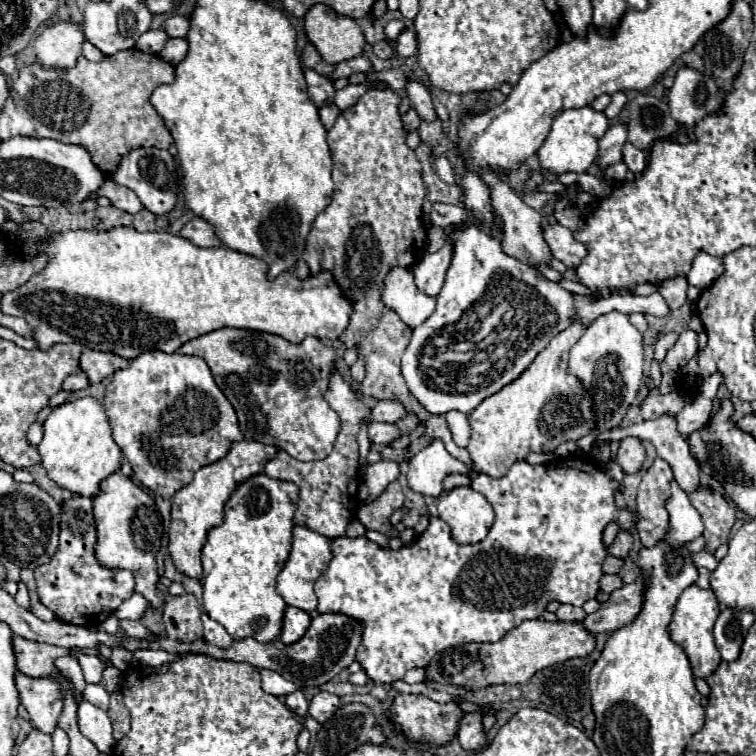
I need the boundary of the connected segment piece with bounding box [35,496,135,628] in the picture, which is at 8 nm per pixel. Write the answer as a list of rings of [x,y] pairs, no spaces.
[[[73,496],[61,504],[59,524],[59,548],[55,556],[35,568],[35,582],[41,602],[55,612],[67,624],[75,626],[99,626],[107,620],[123,600],[133,594],[135,578],[129,570],[107,570],[95,560],[95,520],[93,500],[85,496]]]

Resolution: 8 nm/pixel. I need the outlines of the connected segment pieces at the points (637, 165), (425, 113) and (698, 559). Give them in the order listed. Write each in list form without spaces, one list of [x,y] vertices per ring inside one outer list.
[[[627,142],[625,148],[623,148],[623,162],[627,164],[627,168],[629,168],[633,174],[639,174],[639,172],[643,172],[645,166],[647,166],[647,154]]]
[[[409,80],[405,86],[405,92],[411,100],[411,108],[415,108],[423,120],[435,120],[437,118],[433,104],[431,104],[431,96],[423,84],[419,84],[417,80]]]
[[[701,550],[701,552],[697,552],[697,554],[691,554],[691,558],[693,558],[693,564],[697,566],[697,568],[707,568],[707,570],[715,570],[715,566],[717,566],[717,560],[715,560],[715,556],[713,554],[709,554],[709,552],[705,552],[705,550]]]

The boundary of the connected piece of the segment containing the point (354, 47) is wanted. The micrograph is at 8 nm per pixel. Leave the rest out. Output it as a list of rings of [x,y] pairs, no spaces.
[[[315,4],[305,14],[305,32],[329,64],[351,60],[363,52],[365,38],[359,24],[343,14],[337,14],[325,4]]]

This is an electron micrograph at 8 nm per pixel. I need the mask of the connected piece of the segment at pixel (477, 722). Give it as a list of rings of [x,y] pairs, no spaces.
[[[483,712],[465,714],[465,718],[461,720],[461,726],[459,726],[457,740],[465,750],[473,750],[473,752],[479,750],[481,746],[485,746],[487,732],[483,728]]]

